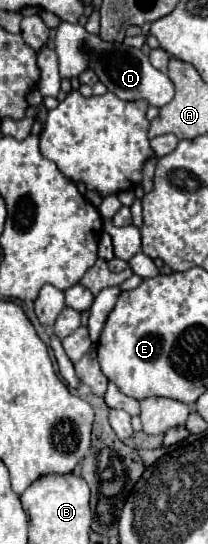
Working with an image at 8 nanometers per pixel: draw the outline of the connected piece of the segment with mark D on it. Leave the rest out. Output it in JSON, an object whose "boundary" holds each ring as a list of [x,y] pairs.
{"boundary":[[[60,22],[56,28],[56,54],[62,78],[76,78],[86,68],[94,68],[100,82],[104,82],[106,88],[120,100],[148,100],[152,106],[162,108],[174,98],[172,80],[164,72],[156,70],[142,50],[130,48],[126,44],[104,42],[100,36],[88,34],[82,24]]]}

